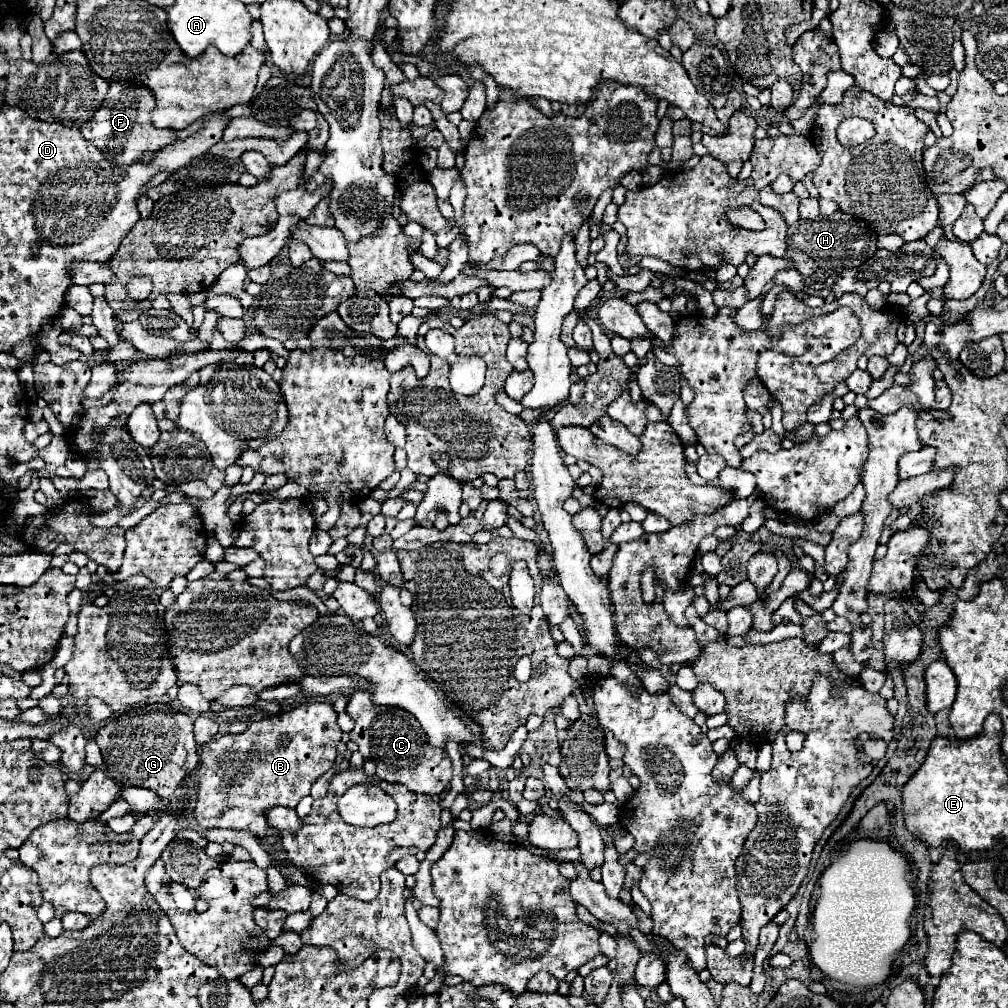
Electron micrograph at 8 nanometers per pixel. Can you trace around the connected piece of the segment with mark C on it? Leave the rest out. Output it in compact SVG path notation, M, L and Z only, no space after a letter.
M353 691L347 703L347 715L355 721L355 729L349 733L351 741L359 745L365 759L377 767L377 777L389 783L401 783L413 793L439 795L451 781L451 761L443 749L431 747L419 721L399 707L375 707L367 691Z

